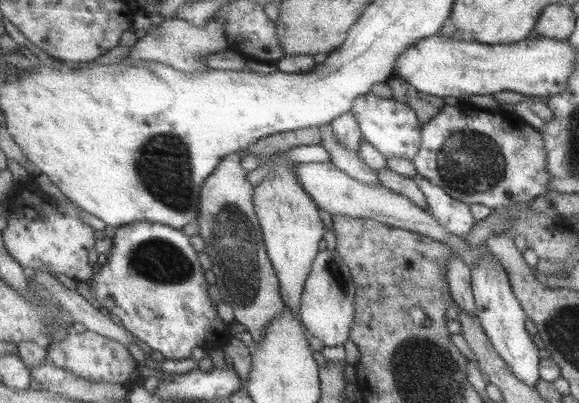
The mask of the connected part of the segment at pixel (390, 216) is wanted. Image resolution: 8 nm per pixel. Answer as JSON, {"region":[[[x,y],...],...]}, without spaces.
{"region":[[[331,161],[297,163],[293,171],[295,171],[297,181],[301,183],[303,191],[309,194],[309,197],[311,197],[311,200],[315,202],[318,208],[327,211],[330,215],[339,214],[339,216],[351,216],[351,218],[371,218],[371,220],[383,222],[383,224],[393,226],[393,228],[401,228],[409,232],[416,232],[421,236],[437,239],[439,242],[447,244],[451,250],[455,250],[461,262],[465,262],[468,265],[475,264],[482,256],[482,249],[471,247],[461,237],[447,232],[427,208],[421,208],[413,201],[407,199],[407,197],[389,191],[389,189],[381,185],[371,186],[363,184],[335,168]]]}

